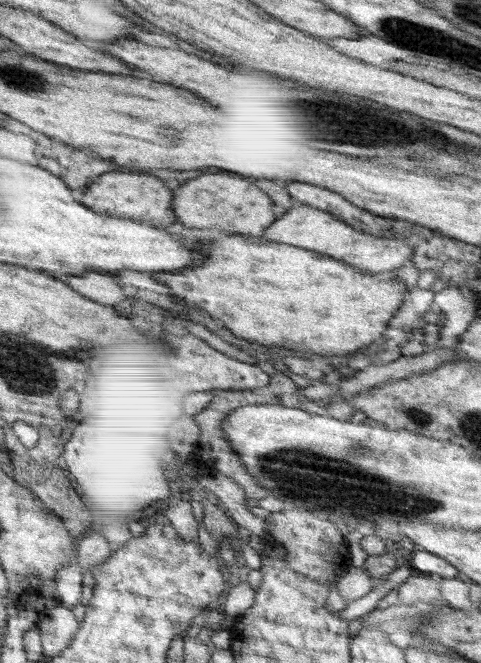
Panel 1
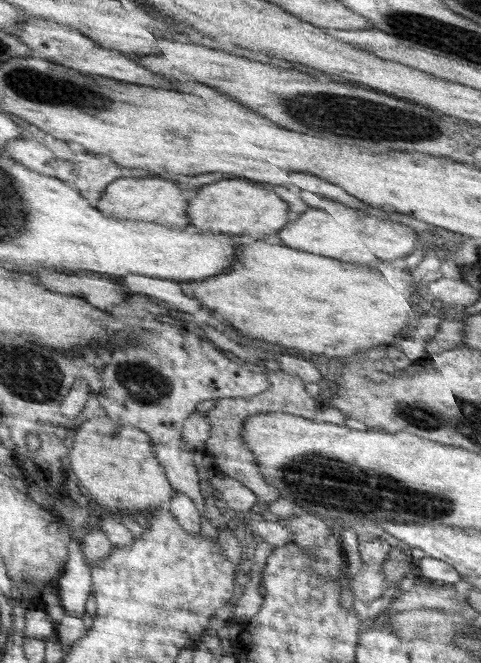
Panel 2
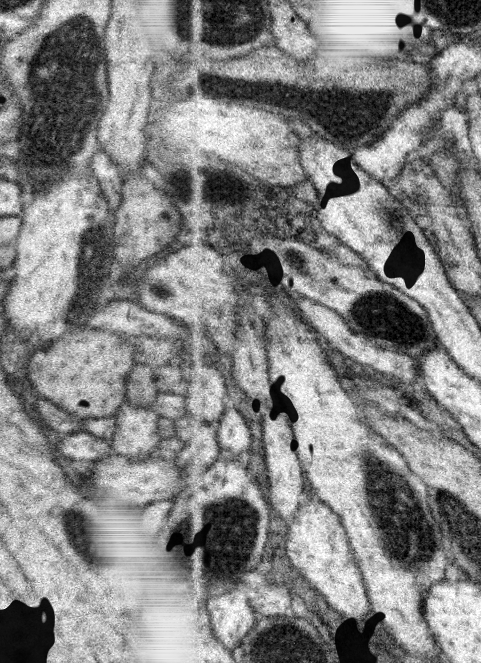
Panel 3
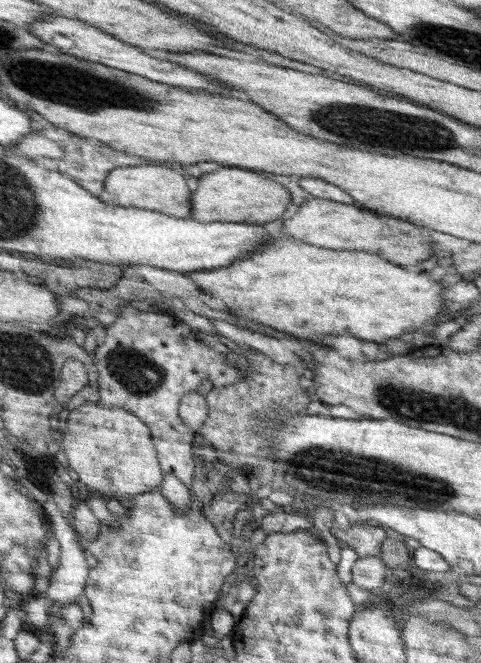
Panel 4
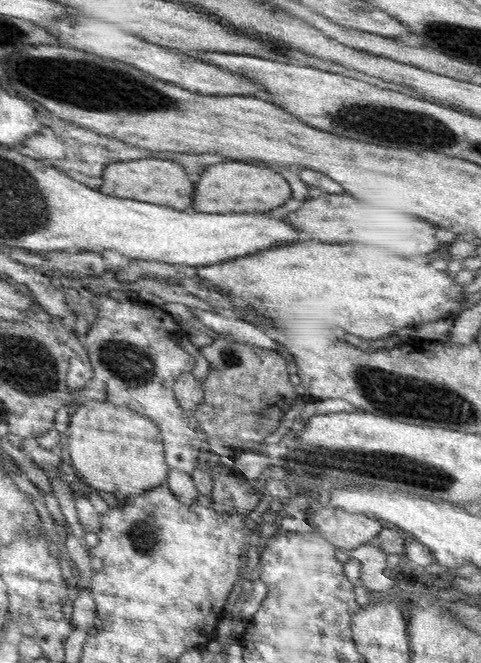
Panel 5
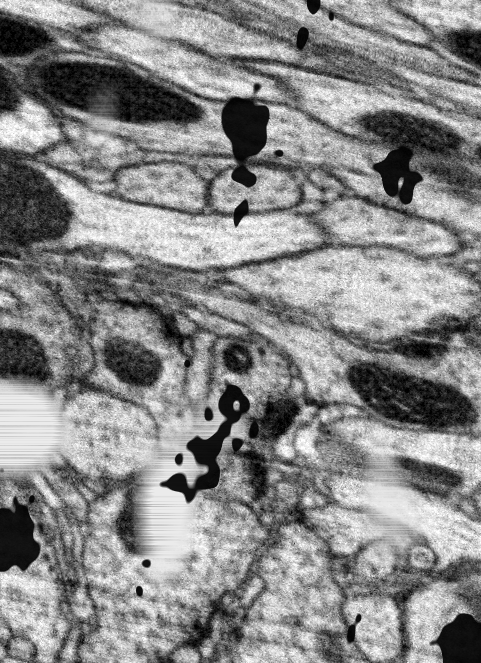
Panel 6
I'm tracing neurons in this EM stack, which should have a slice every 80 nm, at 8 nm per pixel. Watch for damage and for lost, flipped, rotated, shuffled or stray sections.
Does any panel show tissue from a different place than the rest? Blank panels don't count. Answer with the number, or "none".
3

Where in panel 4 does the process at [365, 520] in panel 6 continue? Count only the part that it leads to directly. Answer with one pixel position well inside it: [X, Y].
[367, 541]

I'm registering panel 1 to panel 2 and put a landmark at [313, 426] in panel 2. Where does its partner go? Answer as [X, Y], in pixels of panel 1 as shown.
[307, 418]

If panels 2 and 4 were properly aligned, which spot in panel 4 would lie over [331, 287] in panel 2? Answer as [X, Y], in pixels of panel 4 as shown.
[325, 279]

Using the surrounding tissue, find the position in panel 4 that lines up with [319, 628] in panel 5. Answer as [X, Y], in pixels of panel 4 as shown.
[312, 623]

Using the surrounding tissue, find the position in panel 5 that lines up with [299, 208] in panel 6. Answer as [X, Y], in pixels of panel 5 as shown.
[292, 203]

